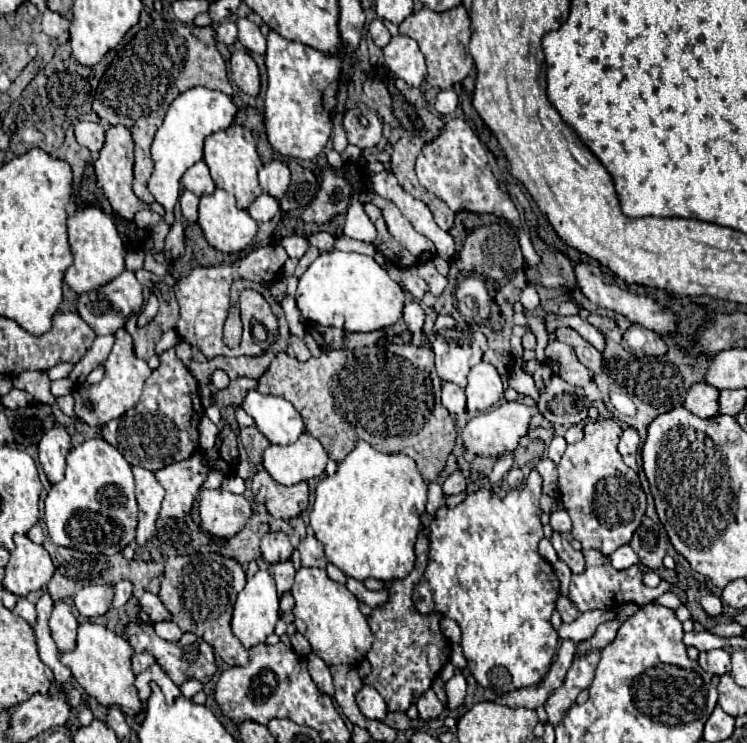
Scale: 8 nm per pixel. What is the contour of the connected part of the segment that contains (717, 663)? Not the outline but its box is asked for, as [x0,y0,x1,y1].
[708,650,730,676]

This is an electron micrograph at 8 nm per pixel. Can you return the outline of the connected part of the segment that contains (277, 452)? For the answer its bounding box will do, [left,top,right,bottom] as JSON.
[262,434,328,486]

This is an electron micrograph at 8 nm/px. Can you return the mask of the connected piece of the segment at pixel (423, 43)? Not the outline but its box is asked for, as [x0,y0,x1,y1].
[400,4,474,88]

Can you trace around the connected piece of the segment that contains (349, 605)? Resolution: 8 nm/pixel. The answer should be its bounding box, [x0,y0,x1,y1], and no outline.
[292,568,374,666]

